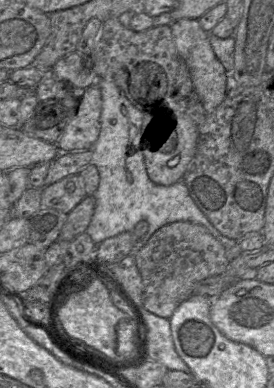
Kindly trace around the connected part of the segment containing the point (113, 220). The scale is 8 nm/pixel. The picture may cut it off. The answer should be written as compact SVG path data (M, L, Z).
M97 78L95 84L101 90L102 111L99 137L91 148L91 164L97 167L100 175L99 186L93 194L96 200L95 211L86 230L93 242L98 245L120 233L132 232L138 222L146 221L149 229L144 238L136 242L136 248L140 248L161 227L186 221L204 226L225 247L229 261L238 257L243 252L239 243L214 228L189 195L183 181L161 186L149 179L141 150L141 127L145 114L135 108L112 81Z

